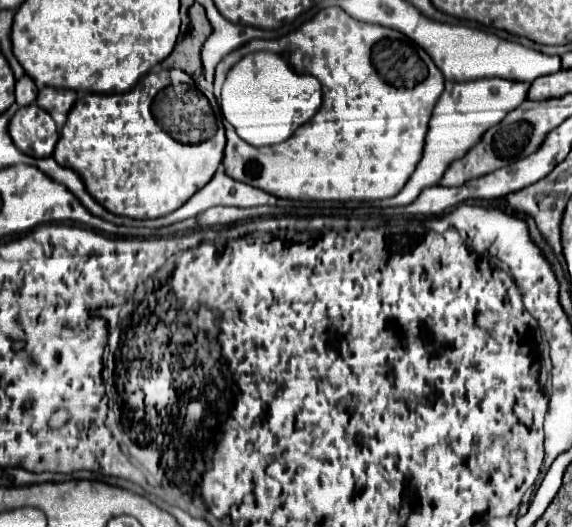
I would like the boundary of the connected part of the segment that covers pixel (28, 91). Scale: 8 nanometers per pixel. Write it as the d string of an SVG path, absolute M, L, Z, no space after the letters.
M28 75L20 77L20 81L16 81L16 103L20 107L34 103L36 101L36 93L38 93L38 87Z

